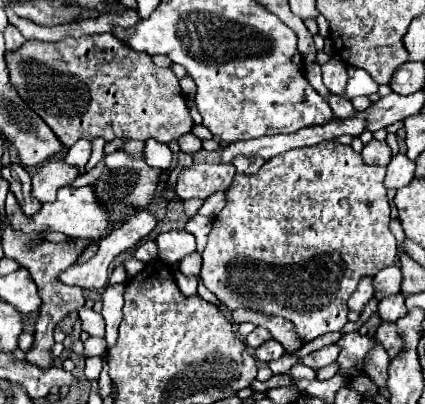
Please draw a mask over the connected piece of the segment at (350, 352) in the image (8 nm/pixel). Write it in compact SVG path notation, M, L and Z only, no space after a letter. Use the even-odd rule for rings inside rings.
M358 332L342 336L336 344L342 348L342 352L338 356L340 372L346 374L348 378L356 376L362 370L362 360L364 360L366 352L374 346L374 342L368 336L360 336Z

